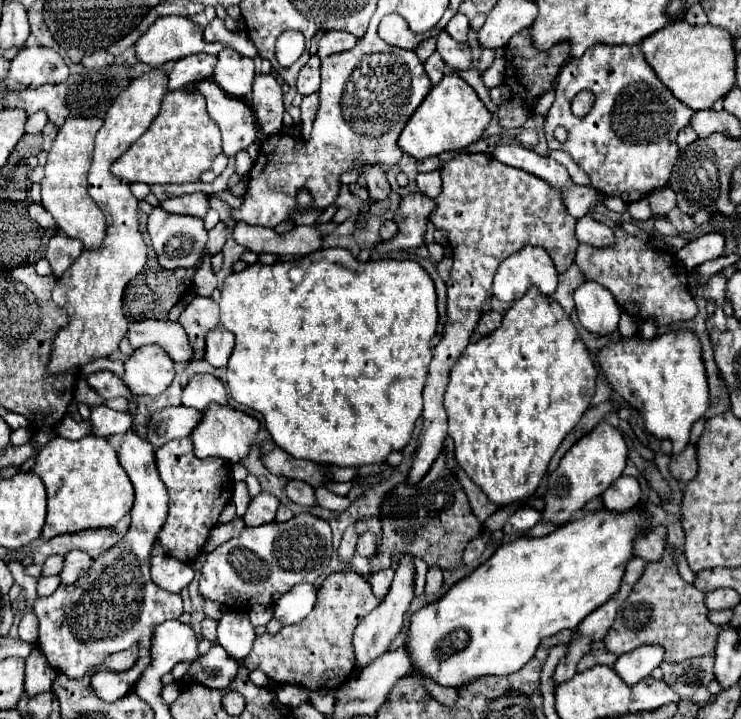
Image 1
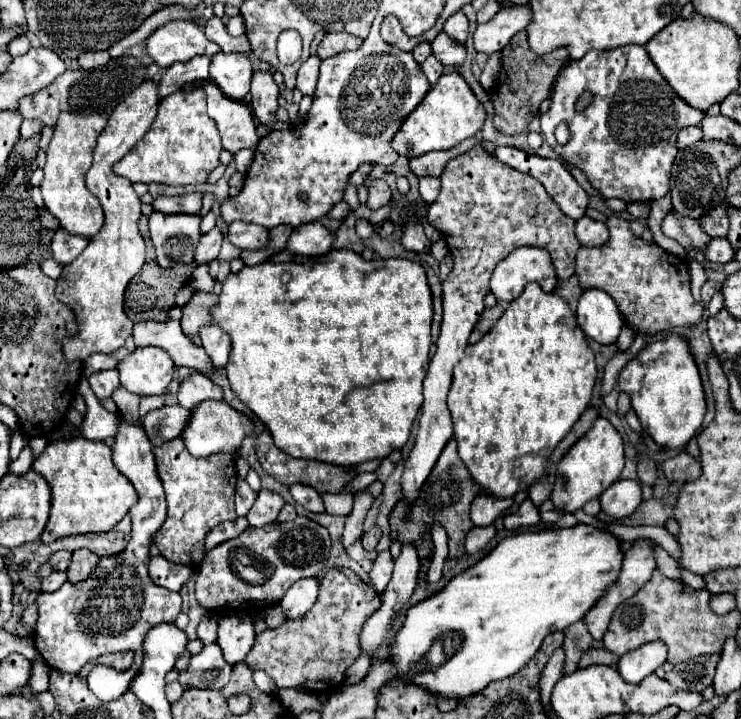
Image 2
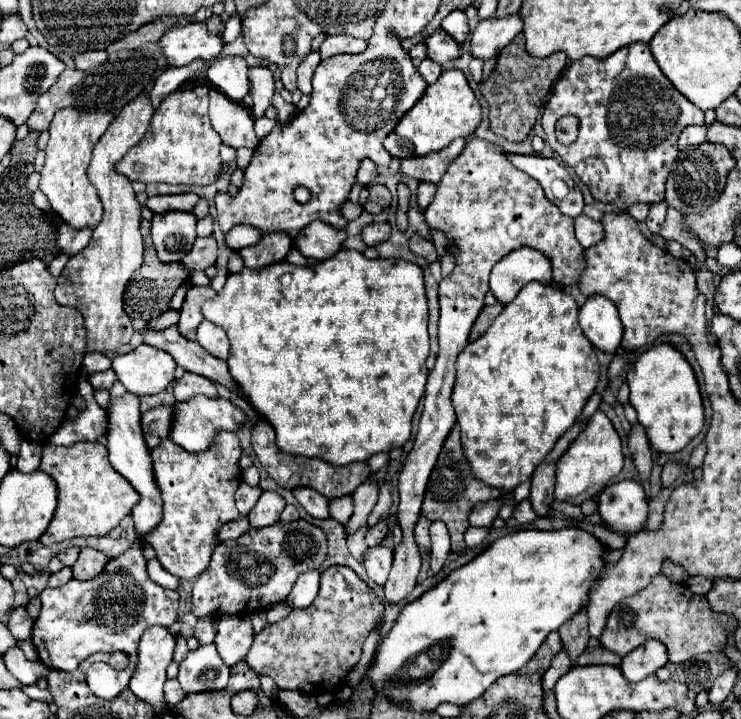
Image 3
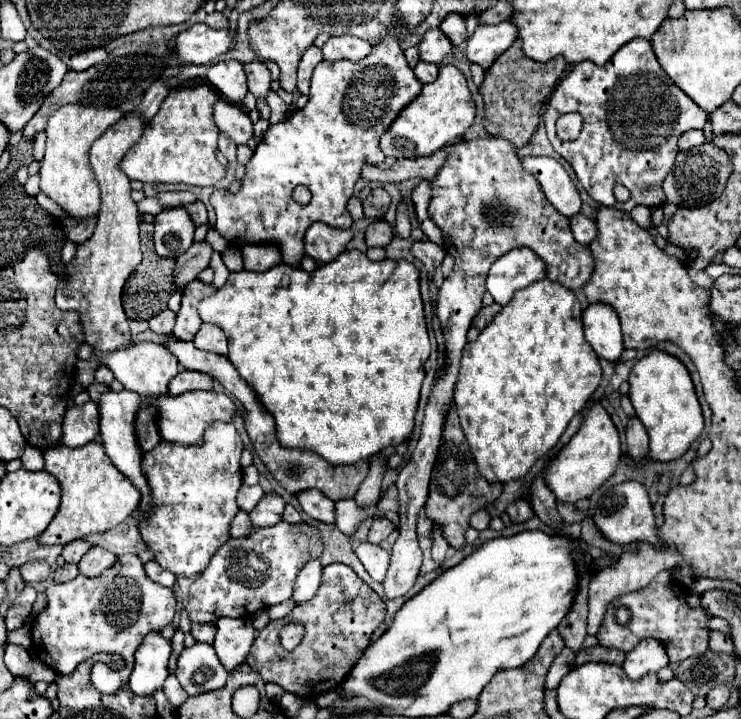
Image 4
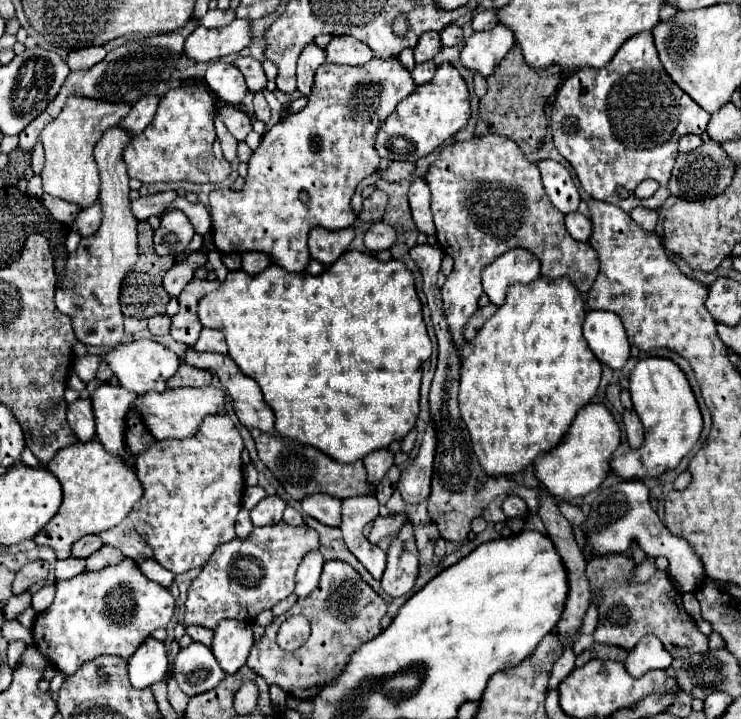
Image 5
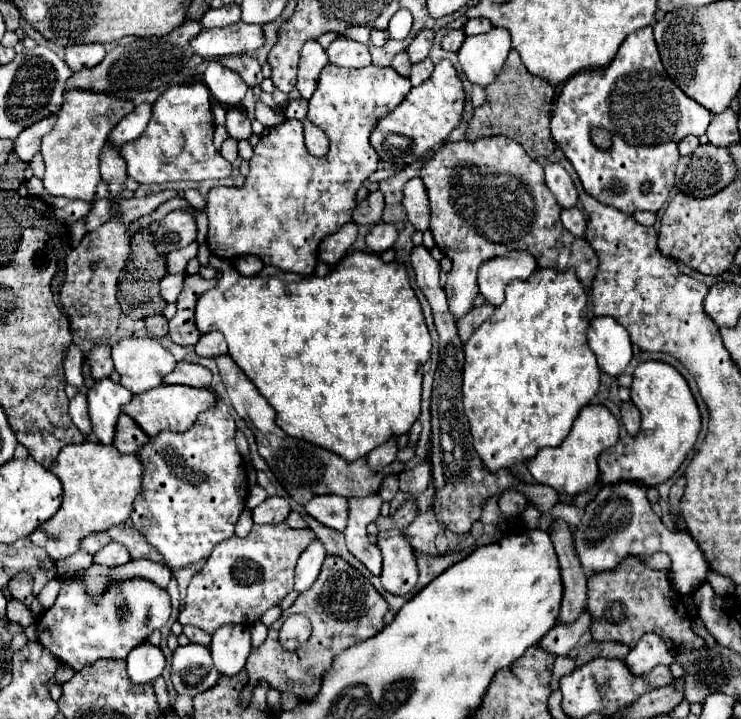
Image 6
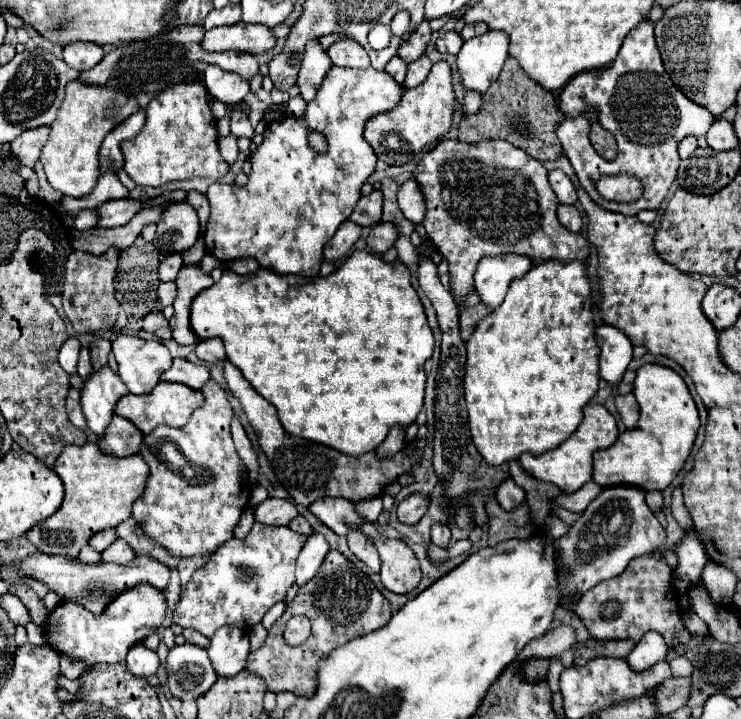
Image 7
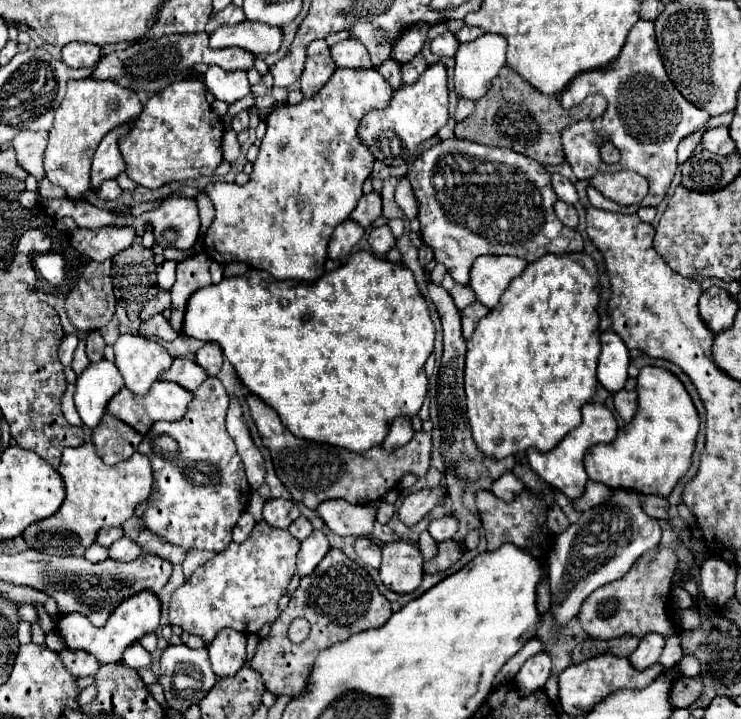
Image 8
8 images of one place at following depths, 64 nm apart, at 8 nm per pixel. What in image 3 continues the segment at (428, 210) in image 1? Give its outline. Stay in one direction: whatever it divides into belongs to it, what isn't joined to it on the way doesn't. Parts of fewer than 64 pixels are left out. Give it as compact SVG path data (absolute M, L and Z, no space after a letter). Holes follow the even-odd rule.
M414 234L414 238L410 238L410 250L416 254L416 256L422 256L426 258L428 262L436 262L438 260L438 252L436 252L436 246L424 238L420 238L418 234Z

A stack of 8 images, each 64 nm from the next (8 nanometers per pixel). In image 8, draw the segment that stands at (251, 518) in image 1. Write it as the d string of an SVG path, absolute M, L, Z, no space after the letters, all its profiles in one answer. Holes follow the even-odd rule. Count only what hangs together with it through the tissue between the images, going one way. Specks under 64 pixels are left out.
M276 498L276 500L268 500L264 506L264 520L274 528L288 528L298 516L300 510L292 500Z

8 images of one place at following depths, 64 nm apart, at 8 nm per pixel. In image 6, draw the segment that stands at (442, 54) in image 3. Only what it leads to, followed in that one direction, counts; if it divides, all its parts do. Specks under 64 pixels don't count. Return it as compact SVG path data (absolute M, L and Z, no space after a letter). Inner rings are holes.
M422 30L420 34L416 34L414 42L408 46L408 50L404 50L410 58L410 62L420 62L428 56L430 48L432 48L432 40L434 40L434 32L432 30Z

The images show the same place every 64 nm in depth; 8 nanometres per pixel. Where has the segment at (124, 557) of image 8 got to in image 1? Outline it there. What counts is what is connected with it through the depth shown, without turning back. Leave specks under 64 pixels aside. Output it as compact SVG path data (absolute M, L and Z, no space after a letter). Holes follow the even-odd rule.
M72 550L66 554L66 560L64 560L64 568L60 572L60 578L62 578L62 584L72 584L76 582L82 574L86 574L86 570L90 570L92 566L92 558L88 554L84 554L82 550Z

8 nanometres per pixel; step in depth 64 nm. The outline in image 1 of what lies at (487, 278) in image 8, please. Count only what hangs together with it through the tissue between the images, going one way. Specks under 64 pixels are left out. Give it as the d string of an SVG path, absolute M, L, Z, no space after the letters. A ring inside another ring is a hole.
M526 246L508 256L494 274L492 294L502 302L514 302L530 286L538 286L546 296L554 294L558 286L558 272L544 248Z

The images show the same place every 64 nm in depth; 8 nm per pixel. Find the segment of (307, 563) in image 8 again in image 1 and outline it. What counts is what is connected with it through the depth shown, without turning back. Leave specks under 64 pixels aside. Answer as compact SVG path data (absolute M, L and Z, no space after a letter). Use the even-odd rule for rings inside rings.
M302 582L300 586L288 590L288 594L284 594L276 602L274 616L282 624L298 624L312 612L314 602L316 602L316 588L308 582Z

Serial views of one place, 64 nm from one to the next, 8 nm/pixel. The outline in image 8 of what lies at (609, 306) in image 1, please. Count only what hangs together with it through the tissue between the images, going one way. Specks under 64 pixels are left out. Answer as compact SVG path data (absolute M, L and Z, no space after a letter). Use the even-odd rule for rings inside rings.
M604 332L600 336L602 342L602 352L598 358L598 382L602 388L608 392L618 392L624 388L628 380L628 348L624 346L622 338L616 332Z

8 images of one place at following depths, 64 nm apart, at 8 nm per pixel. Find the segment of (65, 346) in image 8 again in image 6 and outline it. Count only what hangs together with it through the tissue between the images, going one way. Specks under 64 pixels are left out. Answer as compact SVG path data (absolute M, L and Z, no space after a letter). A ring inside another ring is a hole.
M70 344L68 350L64 352L64 372L66 372L66 380L68 384L80 388L84 384L84 376L82 376L82 350L78 344Z

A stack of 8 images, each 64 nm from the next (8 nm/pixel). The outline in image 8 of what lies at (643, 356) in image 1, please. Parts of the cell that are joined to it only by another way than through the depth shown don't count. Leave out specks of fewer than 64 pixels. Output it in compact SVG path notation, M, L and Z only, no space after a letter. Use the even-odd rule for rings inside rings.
M644 366L638 374L636 390L638 410L632 416L632 422L619 429L616 440L608 446L590 446L584 456L584 466L590 480L602 482L612 490L624 488L668 498L692 464L700 418L684 384L664 368Z

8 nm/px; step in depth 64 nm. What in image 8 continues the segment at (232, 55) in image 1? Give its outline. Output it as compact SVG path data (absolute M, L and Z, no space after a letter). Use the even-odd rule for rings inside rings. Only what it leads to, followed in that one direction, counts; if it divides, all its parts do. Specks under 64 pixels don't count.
M210 66L204 74L204 82L208 90L216 96L216 100L222 100L226 104L234 104L236 100L244 98L250 92L250 82L246 78L246 72L242 70L222 70L220 66Z

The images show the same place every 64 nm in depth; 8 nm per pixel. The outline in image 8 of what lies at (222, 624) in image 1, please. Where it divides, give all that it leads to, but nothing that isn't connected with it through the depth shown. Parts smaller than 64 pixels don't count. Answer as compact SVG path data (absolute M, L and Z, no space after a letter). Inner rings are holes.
M224 628L208 648L212 670L222 676L236 674L246 664L246 634Z

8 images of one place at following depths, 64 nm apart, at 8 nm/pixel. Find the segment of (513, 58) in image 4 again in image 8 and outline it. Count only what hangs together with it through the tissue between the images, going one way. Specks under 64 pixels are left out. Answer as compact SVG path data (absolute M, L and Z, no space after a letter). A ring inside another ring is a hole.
M502 68L494 78L492 88L484 98L476 100L474 112L456 124L456 138L468 138L472 142L480 142L486 146L500 146L516 150L544 166L556 166L564 162L560 134L572 122L586 118L584 108L566 110L560 106L556 96L540 94L534 86L522 80L514 70Z

